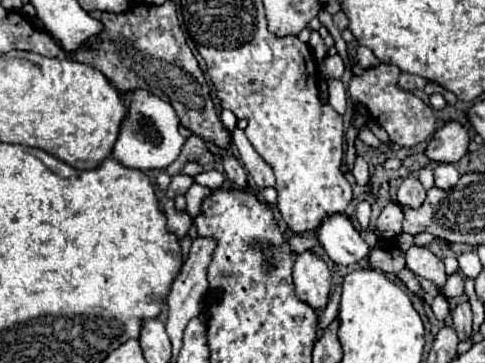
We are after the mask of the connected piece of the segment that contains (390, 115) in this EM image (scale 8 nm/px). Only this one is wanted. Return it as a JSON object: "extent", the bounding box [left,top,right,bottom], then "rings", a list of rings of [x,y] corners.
{"extent":[349,64,435,148],"rings":[[[379,64],[375,68],[369,68],[361,76],[353,76],[349,96],[367,106],[371,118],[389,134],[389,140],[393,140],[401,148],[413,148],[435,132],[435,116],[421,98],[403,92],[395,84],[395,76],[399,76],[399,68],[391,64]]]}

